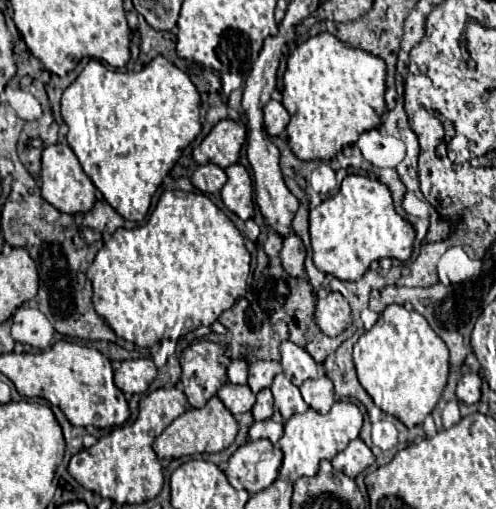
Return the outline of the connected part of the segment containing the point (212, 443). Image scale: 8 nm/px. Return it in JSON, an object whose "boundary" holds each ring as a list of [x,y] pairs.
{"boundary":[[[213,396],[203,408],[199,408],[199,410],[191,408],[185,414],[181,414],[179,418],[175,418],[163,430],[163,434],[153,442],[153,450],[155,450],[157,458],[165,458],[165,460],[193,456],[193,454],[215,454],[215,452],[229,448],[233,444],[235,436],[237,436],[237,422],[235,422],[233,414],[223,406],[223,402],[217,396]]]}

